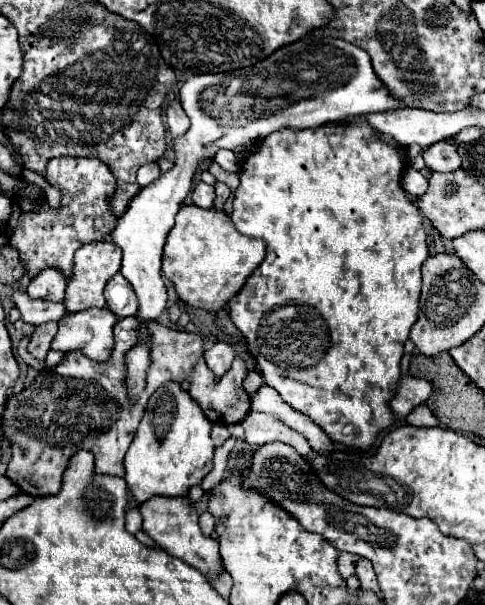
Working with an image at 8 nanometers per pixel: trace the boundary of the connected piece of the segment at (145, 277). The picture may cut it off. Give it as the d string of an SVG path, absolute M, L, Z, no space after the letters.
M305 36L275 50L249 70L189 76L179 90L179 100L191 120L191 128L185 136L173 140L177 152L175 166L169 172L163 172L153 184L139 190L111 232L113 242L123 250L121 274L139 298L139 340L125 354L125 386L131 402L145 390L151 366L151 334L147 324L159 318L167 308L167 288L161 278L165 236L173 228L175 214L191 190L199 162L213 158L219 148L235 150L237 146L255 144L269 132L285 126L297 130L317 128L321 124L353 116L407 108L407 104L393 98L389 88L381 84L381 78L373 74L371 58L363 48L331 36Z

